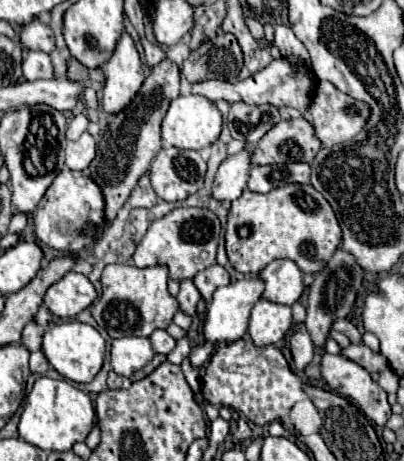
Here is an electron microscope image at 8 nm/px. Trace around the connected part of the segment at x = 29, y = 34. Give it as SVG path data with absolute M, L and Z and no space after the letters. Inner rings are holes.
M32 20L30 24L22 26L22 34L20 34L22 46L30 48L30 50L42 50L46 54L50 54L56 44L54 44L54 32L50 26L42 24L40 20Z

